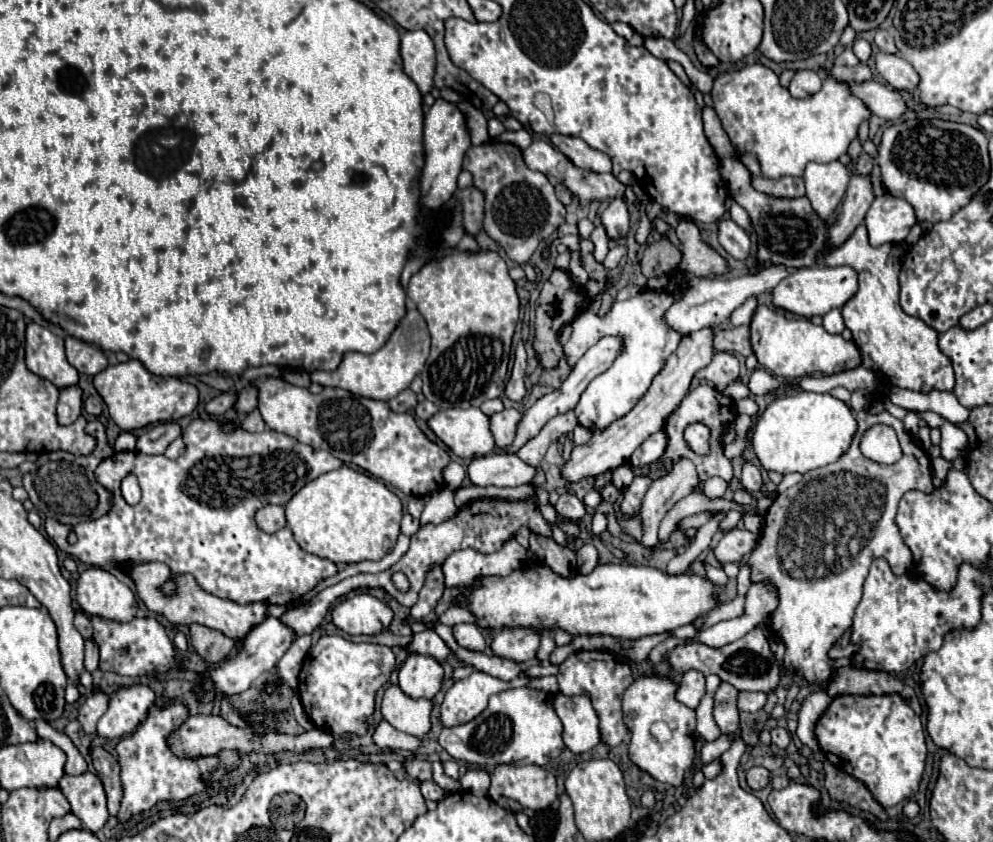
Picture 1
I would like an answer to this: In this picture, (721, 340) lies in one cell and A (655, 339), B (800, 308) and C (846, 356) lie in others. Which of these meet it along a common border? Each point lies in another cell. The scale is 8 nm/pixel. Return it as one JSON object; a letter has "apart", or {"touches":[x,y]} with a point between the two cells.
{"A":"apart","B":"apart","C":{"touches":[751,344]}}

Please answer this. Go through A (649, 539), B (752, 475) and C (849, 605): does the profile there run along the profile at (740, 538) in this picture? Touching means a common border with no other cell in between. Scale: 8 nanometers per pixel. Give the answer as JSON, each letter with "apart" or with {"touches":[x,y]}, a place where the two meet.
{"A":"apart","B":"apart","C":{"touches":[754,547]}}

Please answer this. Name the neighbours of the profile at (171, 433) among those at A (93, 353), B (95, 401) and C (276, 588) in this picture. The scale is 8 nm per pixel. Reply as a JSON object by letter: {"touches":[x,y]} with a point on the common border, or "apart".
{"A":"apart","B":"apart","C":{"touches":[148,454]}}

